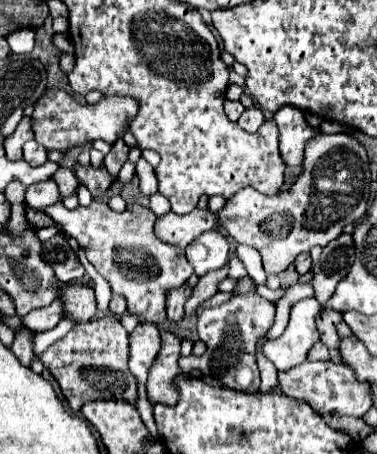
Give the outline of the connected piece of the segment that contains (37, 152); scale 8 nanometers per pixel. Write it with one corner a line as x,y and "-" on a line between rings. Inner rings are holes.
31,140
23,146
23,160
29,162
31,166
41,166
47,162
47,150
35,140

